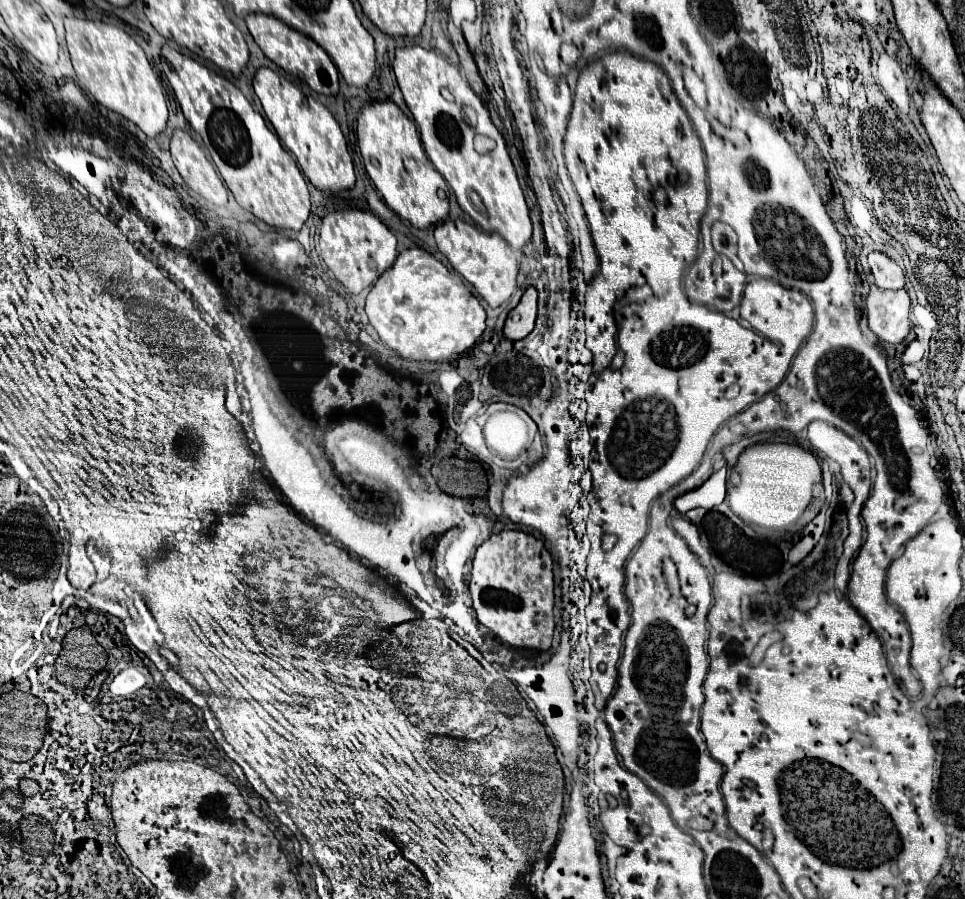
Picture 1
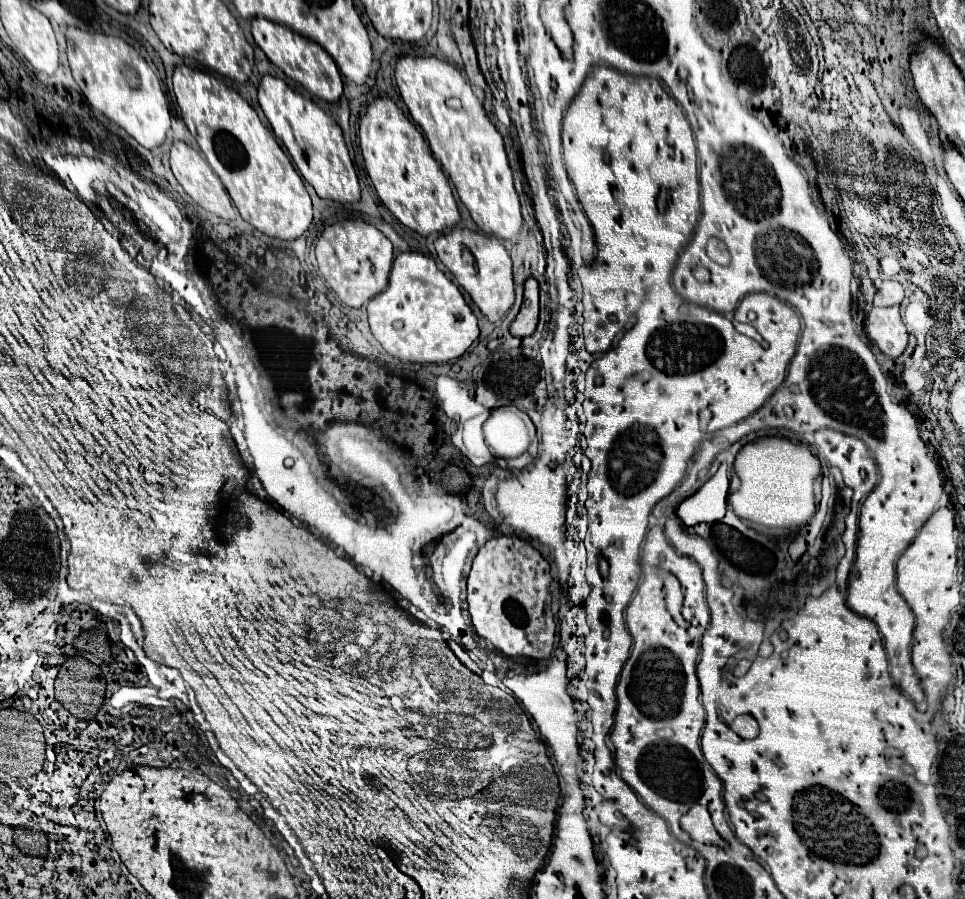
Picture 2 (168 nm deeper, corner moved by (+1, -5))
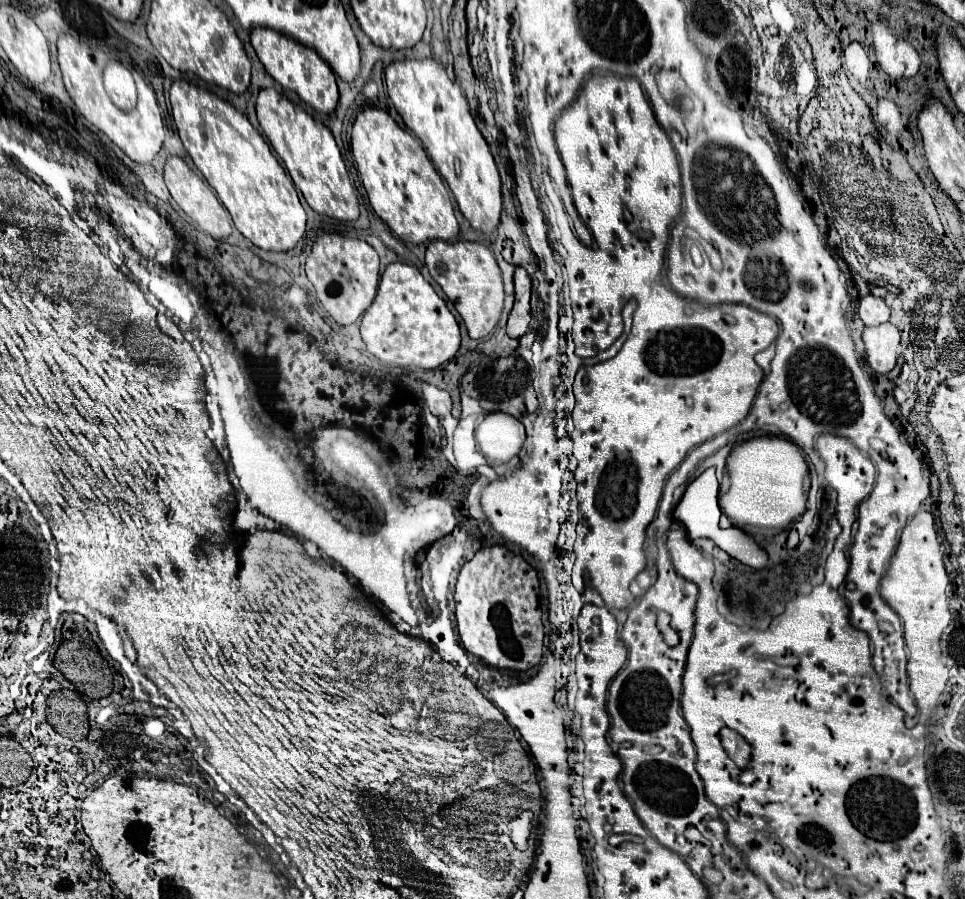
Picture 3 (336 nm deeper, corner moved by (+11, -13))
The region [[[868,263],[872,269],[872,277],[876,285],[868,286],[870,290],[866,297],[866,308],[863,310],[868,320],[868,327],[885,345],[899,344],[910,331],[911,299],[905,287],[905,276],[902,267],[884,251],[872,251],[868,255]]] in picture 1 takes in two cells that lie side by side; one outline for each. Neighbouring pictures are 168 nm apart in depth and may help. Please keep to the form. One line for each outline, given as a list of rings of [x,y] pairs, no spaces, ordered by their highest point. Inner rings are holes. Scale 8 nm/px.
[[[872,251],[868,255],[872,277],[876,286],[882,289],[895,290],[905,287],[905,276],[902,267],[884,251]]]
[[[871,285],[863,310],[868,327],[885,345],[899,344],[910,331],[911,299],[907,289],[886,290]]]

